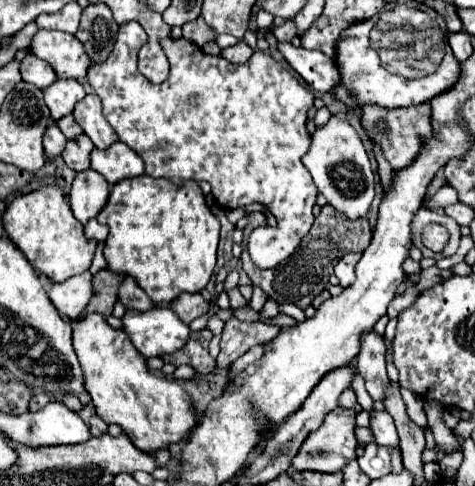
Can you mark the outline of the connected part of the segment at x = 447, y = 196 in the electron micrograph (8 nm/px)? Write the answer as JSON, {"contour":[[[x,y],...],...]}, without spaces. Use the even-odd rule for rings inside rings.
{"contour":[[[445,185],[445,187],[441,187],[439,189],[439,193],[435,195],[435,199],[433,201],[424,202],[423,207],[424,208],[440,208],[445,207],[445,205],[451,205],[451,203],[457,203],[459,201],[459,197],[457,197],[459,193],[451,187],[451,185]]]}

